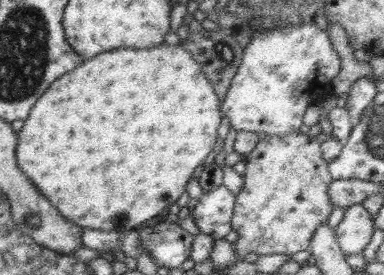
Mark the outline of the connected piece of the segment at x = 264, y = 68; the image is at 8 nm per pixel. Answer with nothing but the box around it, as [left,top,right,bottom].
[222,22,341,136]

